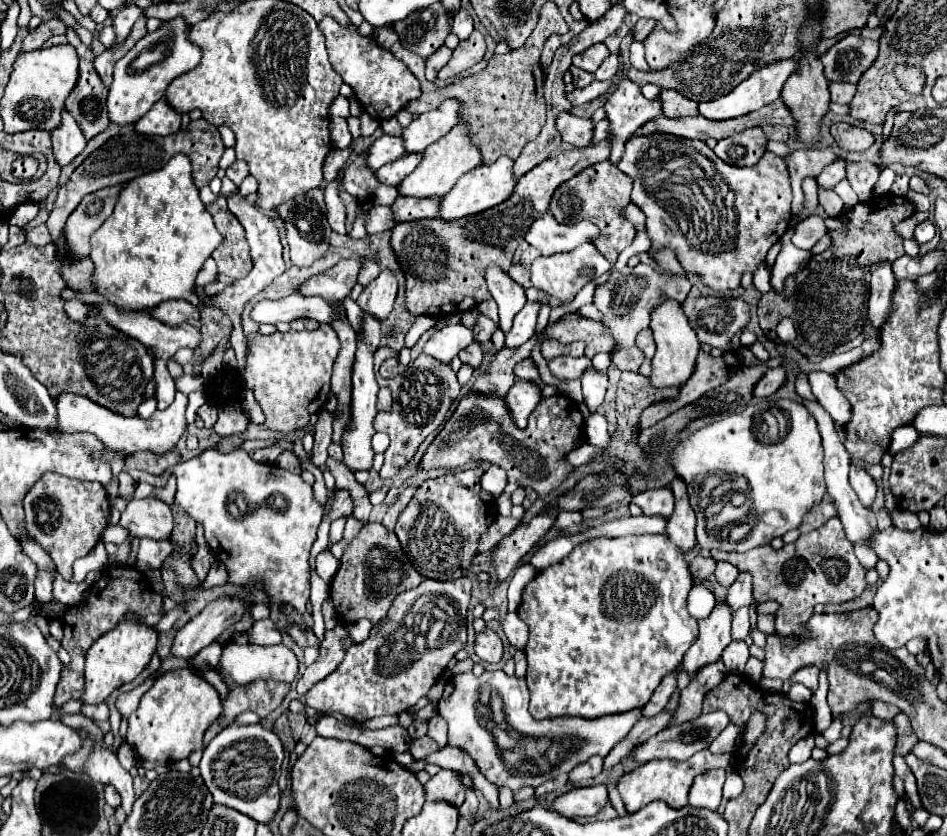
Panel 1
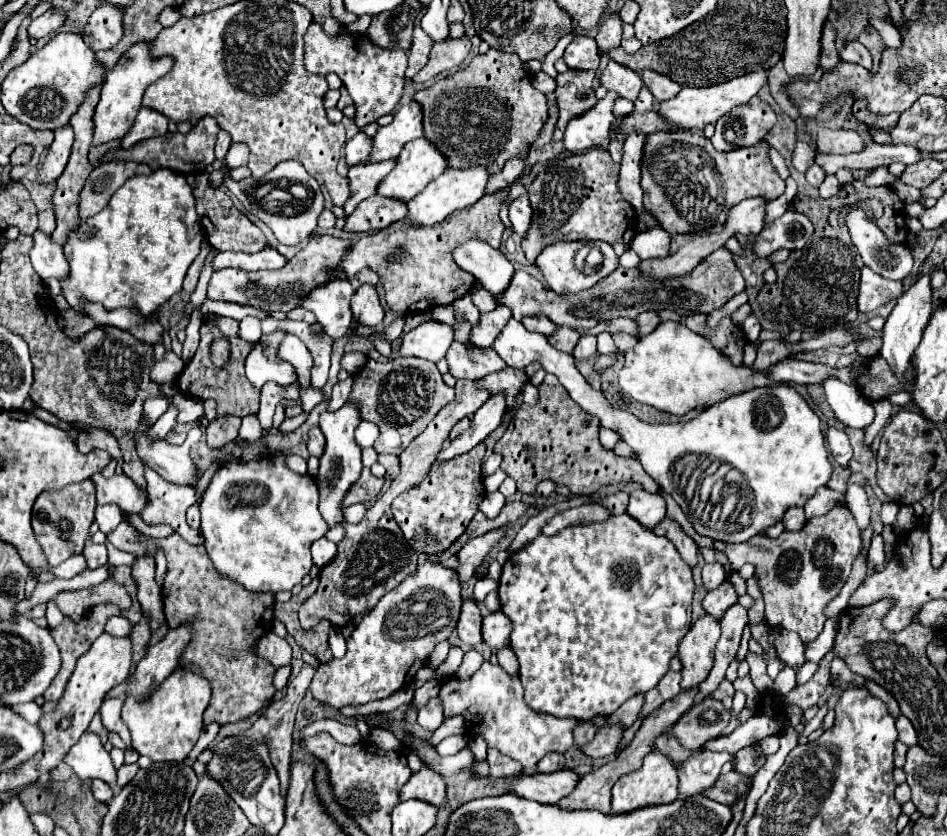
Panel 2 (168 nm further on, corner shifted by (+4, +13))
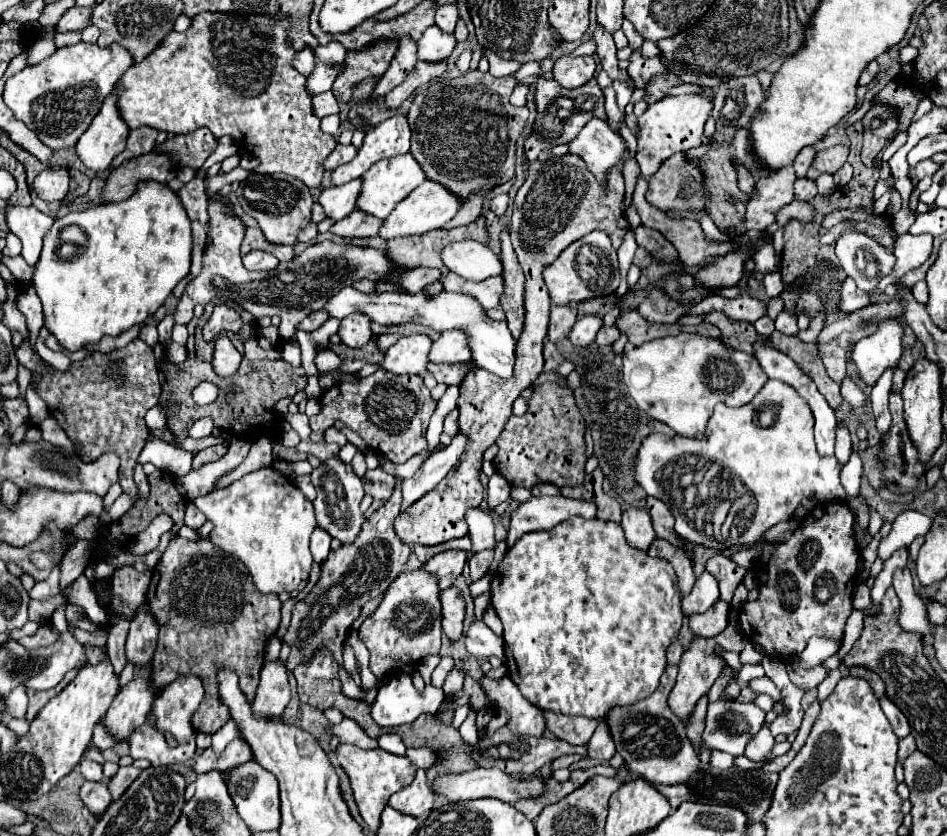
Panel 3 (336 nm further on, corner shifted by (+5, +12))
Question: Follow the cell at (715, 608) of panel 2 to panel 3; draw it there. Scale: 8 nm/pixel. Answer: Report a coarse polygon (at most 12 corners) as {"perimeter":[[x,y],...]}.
{"perimeter":[[718,599],[710,611],[690,617],[692,633],[716,637],[728,625],[730,605]]}

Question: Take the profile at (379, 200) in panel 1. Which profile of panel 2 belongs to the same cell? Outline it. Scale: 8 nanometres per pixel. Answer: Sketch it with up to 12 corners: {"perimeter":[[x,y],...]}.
{"perimeter":[[357,132],[347,144],[349,164],[365,162],[371,138]]}

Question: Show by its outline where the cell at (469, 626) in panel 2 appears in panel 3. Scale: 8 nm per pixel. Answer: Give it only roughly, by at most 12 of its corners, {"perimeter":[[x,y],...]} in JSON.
{"perimeter":[[458,587],[442,591],[442,629],[464,637],[466,603]]}

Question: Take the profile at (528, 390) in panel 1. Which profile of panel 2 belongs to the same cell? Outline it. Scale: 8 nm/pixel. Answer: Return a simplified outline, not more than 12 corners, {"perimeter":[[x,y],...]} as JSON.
{"perimeter":[[503,396],[489,398],[437,462],[473,450],[505,420]]}

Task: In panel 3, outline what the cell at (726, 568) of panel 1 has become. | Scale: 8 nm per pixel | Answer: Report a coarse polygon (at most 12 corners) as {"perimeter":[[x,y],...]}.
{"perimeter":[[712,573],[696,579],[682,599],[684,615],[704,613],[718,599]]}

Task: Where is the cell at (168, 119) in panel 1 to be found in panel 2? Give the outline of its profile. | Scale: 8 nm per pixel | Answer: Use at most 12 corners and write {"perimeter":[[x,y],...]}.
{"perimeter":[[141,108],[131,132],[119,148],[163,136],[169,120]]}

